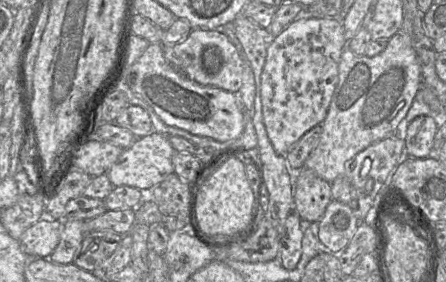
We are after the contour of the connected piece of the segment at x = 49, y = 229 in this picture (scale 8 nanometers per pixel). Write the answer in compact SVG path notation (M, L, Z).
M40 219L21 236L22 251L29 258L48 259L59 243L63 225L62 220Z

